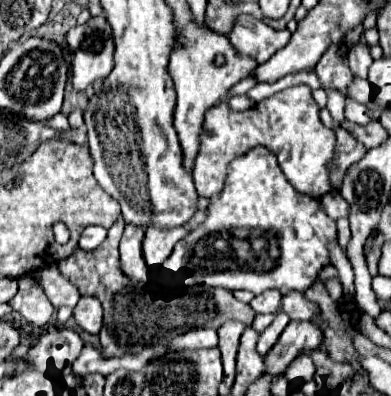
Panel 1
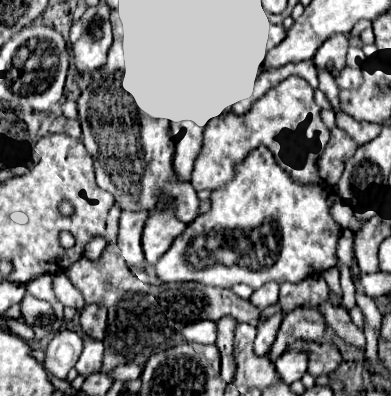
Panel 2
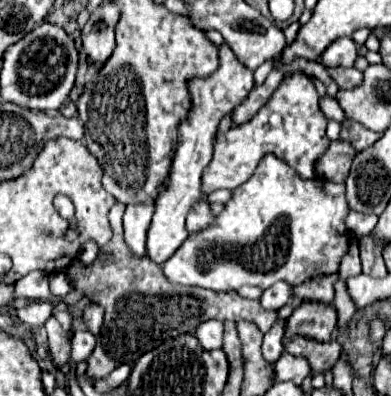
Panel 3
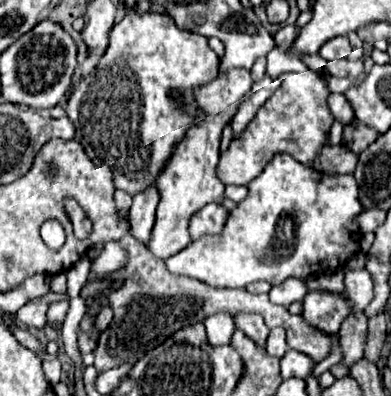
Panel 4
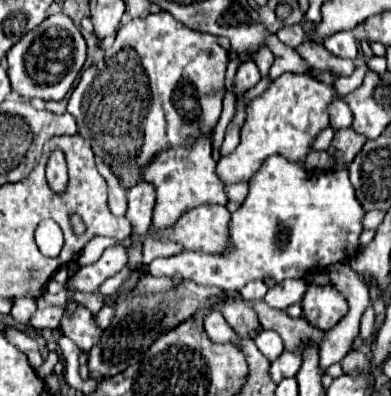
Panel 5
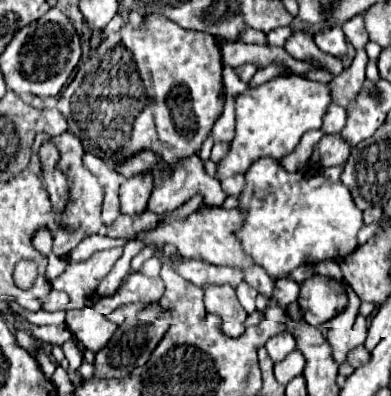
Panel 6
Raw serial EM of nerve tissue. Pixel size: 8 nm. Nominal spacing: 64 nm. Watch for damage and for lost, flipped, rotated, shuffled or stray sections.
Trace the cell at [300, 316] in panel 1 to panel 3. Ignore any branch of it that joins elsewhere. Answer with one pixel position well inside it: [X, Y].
[320, 289]

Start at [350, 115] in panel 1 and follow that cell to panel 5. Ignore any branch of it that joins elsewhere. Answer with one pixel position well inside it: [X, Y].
[374, 105]

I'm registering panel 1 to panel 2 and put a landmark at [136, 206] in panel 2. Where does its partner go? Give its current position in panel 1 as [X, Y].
[140, 210]

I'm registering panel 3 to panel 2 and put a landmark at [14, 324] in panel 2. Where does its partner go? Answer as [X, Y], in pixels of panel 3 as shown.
[10, 320]

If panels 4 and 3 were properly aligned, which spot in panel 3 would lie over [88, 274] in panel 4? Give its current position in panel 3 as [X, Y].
[83, 276]

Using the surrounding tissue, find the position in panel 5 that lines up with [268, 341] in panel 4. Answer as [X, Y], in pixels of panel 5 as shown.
[263, 343]

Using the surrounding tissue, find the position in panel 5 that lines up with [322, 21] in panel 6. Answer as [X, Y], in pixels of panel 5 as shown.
[330, 21]

